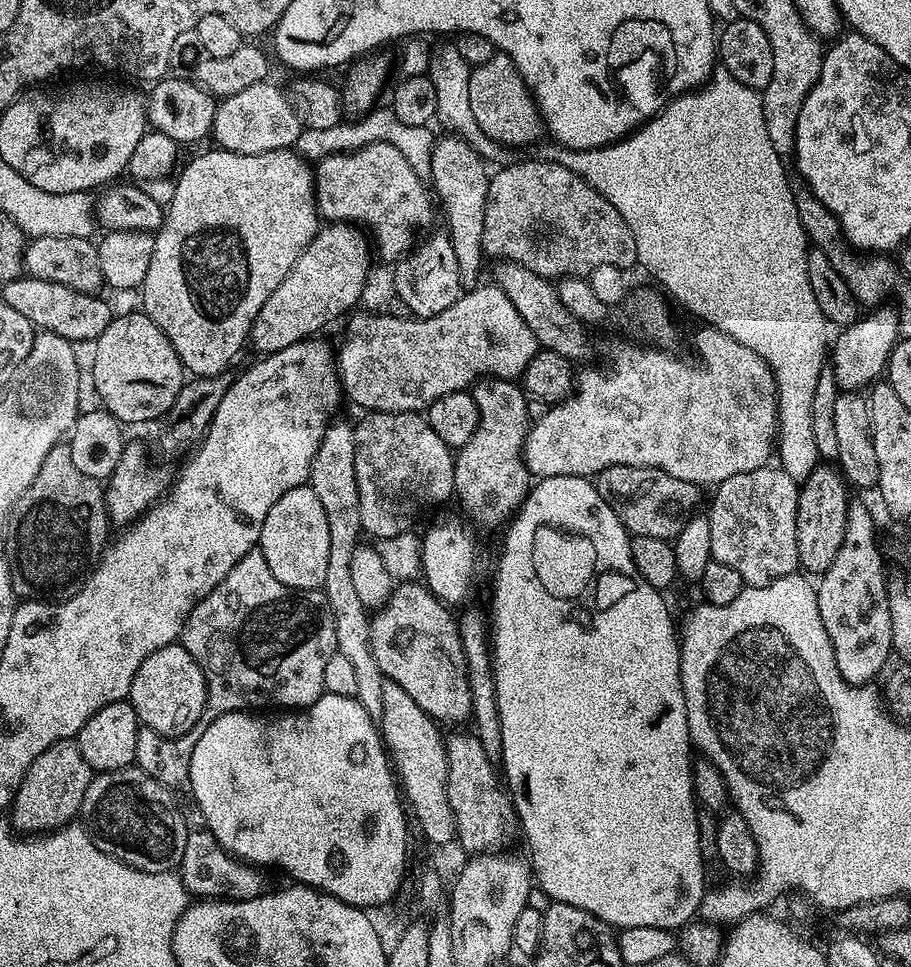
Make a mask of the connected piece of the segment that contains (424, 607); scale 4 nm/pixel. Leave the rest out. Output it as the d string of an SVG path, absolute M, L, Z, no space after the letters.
M423 582L417 584L400 584L393 587L390 598L381 608L375 609L369 619L370 646L374 650L374 659L382 670L385 680L398 682L418 706L441 725L460 726L472 715L472 699L470 698L470 682L466 654L462 650L462 638L457 617L452 616L453 609L428 589Z

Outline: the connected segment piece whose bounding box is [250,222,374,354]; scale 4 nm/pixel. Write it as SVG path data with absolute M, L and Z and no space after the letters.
M332 222L321 227L306 250L302 250L298 262L290 266L290 274L282 278L282 286L258 310L252 321L251 347L256 347L260 354L286 350L286 346L315 337L319 328L326 327L343 312L351 313L364 292L372 256L374 260L369 237L357 225Z

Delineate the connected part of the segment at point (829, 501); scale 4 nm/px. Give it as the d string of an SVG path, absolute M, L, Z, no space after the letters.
M821 462L816 465L810 478L799 485L799 490L796 537L800 568L808 574L823 574L830 570L834 558L838 558L838 550L842 550L842 538L846 538L850 485L839 467Z

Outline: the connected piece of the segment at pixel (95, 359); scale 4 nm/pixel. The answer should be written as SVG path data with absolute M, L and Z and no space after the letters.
M143 311L113 315L110 326L94 341L96 353L92 356L92 380L103 407L121 425L144 424L147 420L163 417L172 408L178 390L182 390L186 369L180 355L170 346L166 334L158 330Z

